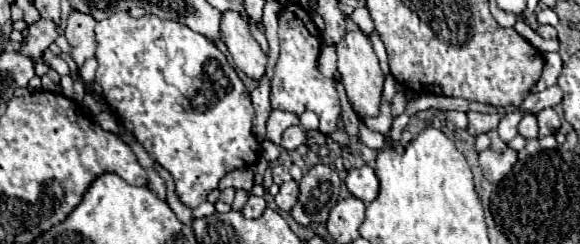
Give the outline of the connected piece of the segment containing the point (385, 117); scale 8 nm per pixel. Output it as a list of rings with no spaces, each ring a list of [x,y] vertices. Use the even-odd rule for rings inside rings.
[[[383,101],[379,115],[375,115],[375,117],[365,117],[363,121],[365,121],[365,125],[367,125],[371,131],[377,131],[377,133],[383,133],[383,135],[389,133],[391,123],[393,123],[393,115],[391,115],[389,103]]]

